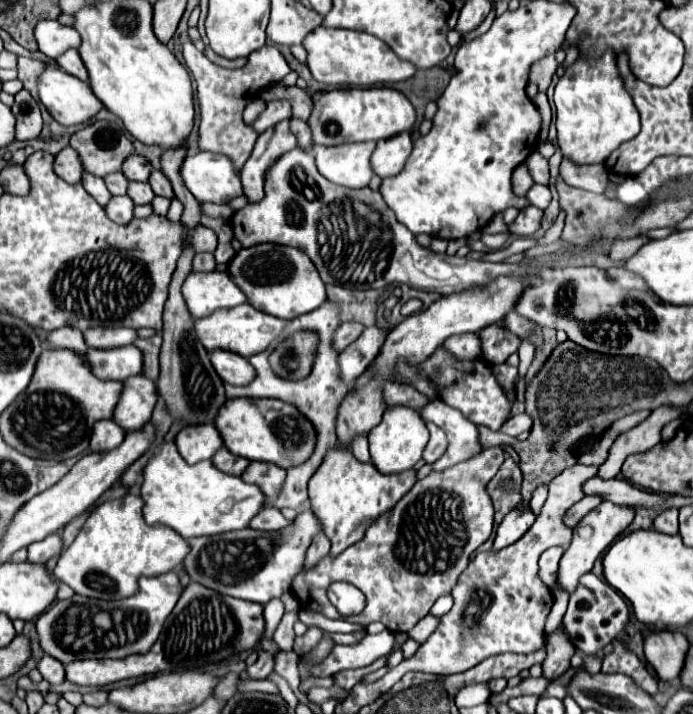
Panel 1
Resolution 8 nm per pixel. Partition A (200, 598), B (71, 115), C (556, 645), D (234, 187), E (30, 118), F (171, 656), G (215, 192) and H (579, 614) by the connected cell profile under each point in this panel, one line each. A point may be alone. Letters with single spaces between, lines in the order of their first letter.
A F
B
C
D G
E
H

